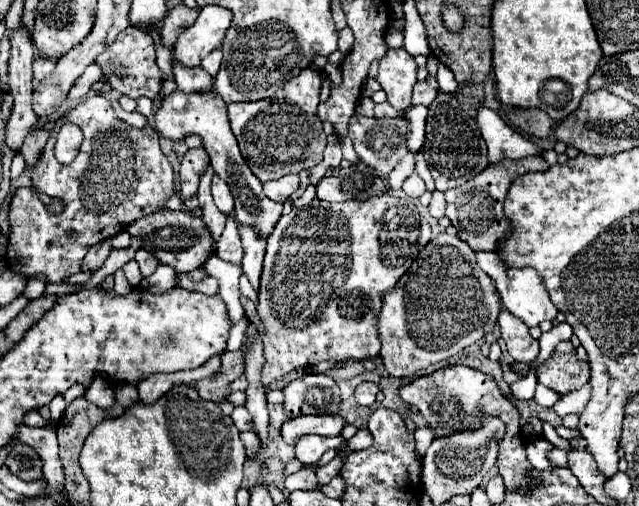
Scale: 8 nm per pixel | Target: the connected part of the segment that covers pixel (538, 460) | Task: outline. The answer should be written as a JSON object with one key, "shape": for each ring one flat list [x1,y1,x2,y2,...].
{"shape":[[545,438,529,442,527,456,531,458,529,462,533,464,533,468,537,468,537,470,553,470,555,468,555,464,547,458,547,450,549,450,549,442]]}

